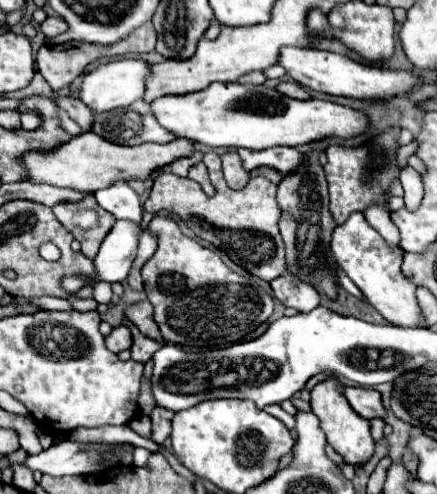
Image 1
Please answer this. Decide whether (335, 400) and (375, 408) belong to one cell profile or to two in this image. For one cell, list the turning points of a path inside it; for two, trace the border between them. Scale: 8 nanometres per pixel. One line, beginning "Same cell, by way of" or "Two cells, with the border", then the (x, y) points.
Two cells, with the border (345, 387), (343, 392), (346, 394), (346, 399), (352, 406), (352, 409), (364, 419), (370, 420)

